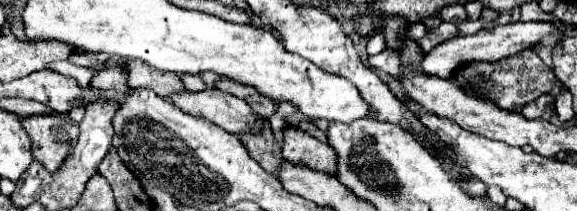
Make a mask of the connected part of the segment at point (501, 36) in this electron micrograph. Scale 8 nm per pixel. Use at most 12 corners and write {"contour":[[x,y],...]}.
{"contour":[[551,22],[497,24],[423,54],[425,76],[451,78],[497,62],[559,30]]}

